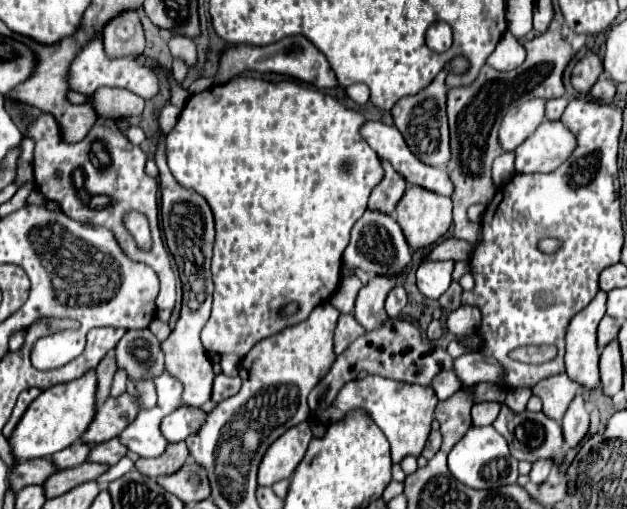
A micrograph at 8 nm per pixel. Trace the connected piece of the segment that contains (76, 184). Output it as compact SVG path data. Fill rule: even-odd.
M42 113L34 117L28 125L26 135L36 141L34 147L34 177L42 195L56 203L70 219L106 227L114 233L122 251L132 259L150 265L160 277L160 293L156 299L158 309L172 309L176 299L176 279L170 267L168 251L162 245L160 229L158 229L158 181L144 173L146 153L132 145L126 135L118 129L118 125L110 119L98 119L88 135L78 143L66 143L60 135L60 125L54 115ZM126 211L140 211L148 217L152 227L154 247L144 253L138 251L128 231L122 227L122 215Z

